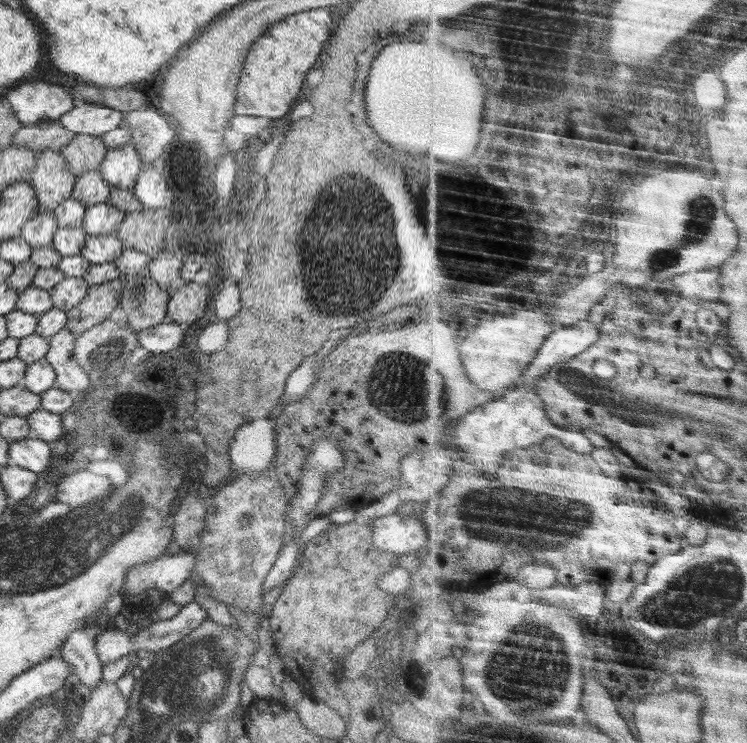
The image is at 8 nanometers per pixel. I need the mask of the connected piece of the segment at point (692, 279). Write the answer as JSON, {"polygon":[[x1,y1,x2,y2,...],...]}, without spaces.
{"polygon":[[701,270,679,274,674,279,674,285,678,286,678,291,684,298,698,303,702,300,708,306,712,306,717,302,722,302,724,289,720,282,721,278,720,270]]}

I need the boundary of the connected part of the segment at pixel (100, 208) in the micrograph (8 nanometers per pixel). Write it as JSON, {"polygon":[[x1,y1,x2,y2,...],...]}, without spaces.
{"polygon":[[107,202,85,208,83,229,89,235,116,233,125,213]]}

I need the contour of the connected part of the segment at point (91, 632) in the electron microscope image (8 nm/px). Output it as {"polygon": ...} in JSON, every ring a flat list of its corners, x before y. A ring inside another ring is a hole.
{"polygon":[[97,625,95,629,73,630,67,636,67,641,53,653,53,656,62,657,68,661,80,682,91,690,103,680,103,664,95,649,95,634,100,626]]}

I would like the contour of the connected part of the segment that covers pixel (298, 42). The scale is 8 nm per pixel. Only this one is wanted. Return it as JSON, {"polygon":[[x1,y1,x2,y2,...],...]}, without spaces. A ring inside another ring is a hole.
{"polygon":[[315,8,290,14,268,28,266,34,256,40,250,48,250,54,244,62,238,96,234,104,236,114,248,114,266,118,282,118,290,112,290,104,294,104,300,94,306,72,318,60,324,45,332,38,332,16,329,8]]}

